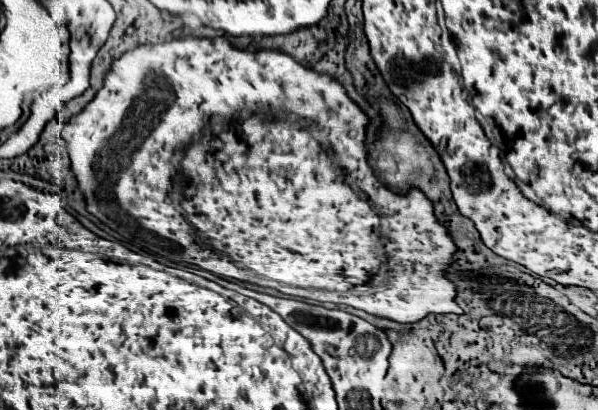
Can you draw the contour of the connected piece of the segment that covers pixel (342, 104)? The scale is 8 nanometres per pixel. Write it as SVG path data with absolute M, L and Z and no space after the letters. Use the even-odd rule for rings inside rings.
M182 36L182 38L176 38L176 40L170 40L170 42L162 42L162 44L154 44L154 46L138 46L138 48L134 48L134 50L130 50L130 52L126 52L126 54L122 54L118 60L114 60L112 62L112 68L110 68L110 72L104 76L104 84L102 84L102 88L96 92L96 96L92 98L92 102L88 102L86 106L84 106L84 110L82 112L78 112L76 116L72 116L66 124L64 124L64 128L62 128L62 132L60 132L60 136L62 136L62 140L66 142L66 148L68 148L68 154L70 154L70 168L72 168L72 172L74 172L74 176L76 176L76 182L78 182L78 188L82 190L82 194L84 194L84 200L86 200L86 210L92 214L92 216L96 216L102 224L106 224L108 228L112 228L114 232L118 232L126 242L130 242L130 244L136 244L140 250L144 250L144 252L150 252L150 254L156 254L156 256L162 256L162 258L166 258L166 260L172 260L172 262L176 262L176 264L186 264L186 266L198 266L198 268L202 268L202 270L208 270L208 272L212 272L212 274L216 274L216 276L222 276L222 278L228 278L230 280L230 266L234 266L234 262L236 262L236 266L240 264L240 268L244 268L244 270L250 270L250 272L254 272L254 274L258 274L258 276L262 276L262 278L258 278L258 280L254 280L254 284L252 286L260 286L260 288L274 288L274 290L278 290L282 296L286 296L286 298L298 298L298 300L312 300L312 302L334 302L334 304L346 304L346 306L352 306L352 308L358 308L358 310L364 310L364 312L368 312L368 314L372 314L372 316L378 316L378 318L388 318L388 320L394 320L394 322L398 322L398 324L414 324L414 322L420 322L422 318L426 318L428 314L464 314L464 310L454 302L456 300L456 286L452 284L452 280L448 280L446 278L446 274L448 274L448 268L452 266L452 262L454 262L454 258L452 258L452 254L458 250L458 246L454 244L454 240L452 240L452 236L448 234L448 228L446 226L442 226L440 222L438 222L438 218L434 216L434 204L418 190L418 188L410 188L406 194L394 194L394 192L390 192L384 184L380 186L380 180L374 176L374 170L370 168L370 164L368 164L368 146L366 146L366 126L370 124L370 118L360 110L360 106L346 94L346 90L344 90L344 86L336 80L336 78L332 78L332 76L328 76L328 74L320 74L320 72L316 72L316 70L312 70L312 68L306 68L306 66L302 66L300 62L296 62L292 56L288 56L288 54L284 54L284 52L280 52L280 50L256 50L256 52L250 52L250 50L240 50L240 48L234 48L230 42L228 42L228 38L224 38L224 36L220 36L220 38L196 38L196 36ZM264 114L266 116L272 116L274 120L278 118L278 124L268 124L268 122L264 122ZM214 116L222 116L222 118L226 118L226 124L220 128L220 126L206 126ZM176 148L184 148L184 152L182 152L182 158L178 163L179 166L179 177L181 185L183 187L183 195L184 195L184 202L182 202L182 216L196 228L196 232L198 232L198 238L200 240L208 240L208 246L212 248L208 248L208 246L200 246L196 240L194 240L194 228L174 210L174 206L172 206L172 200L170 200L170 188L172 188L172 180L178 176L178 168L176 168L176 164L172 162L174 160L174 156L176 156ZM378 210L382 210L382 218L386 218L386 222L390 222L390 229L388 234L383 237L378 236L376 232L374 232L374 228L380 224L380 212ZM384 258L386 258L385 262L390 266L390 270L388 271L388 286L384 288L384 292L376 292L376 294L372 294L372 296L358 296L358 298L350 298L350 296L346 296L346 298L342 298L340 294L326 294L324 290L332 290L332 292L346 292L350 286L356 286L356 284L366 284L366 282L370 282L372 280L372 276L374 274L378 274L378 268L380 268L380 264L384 262Z

